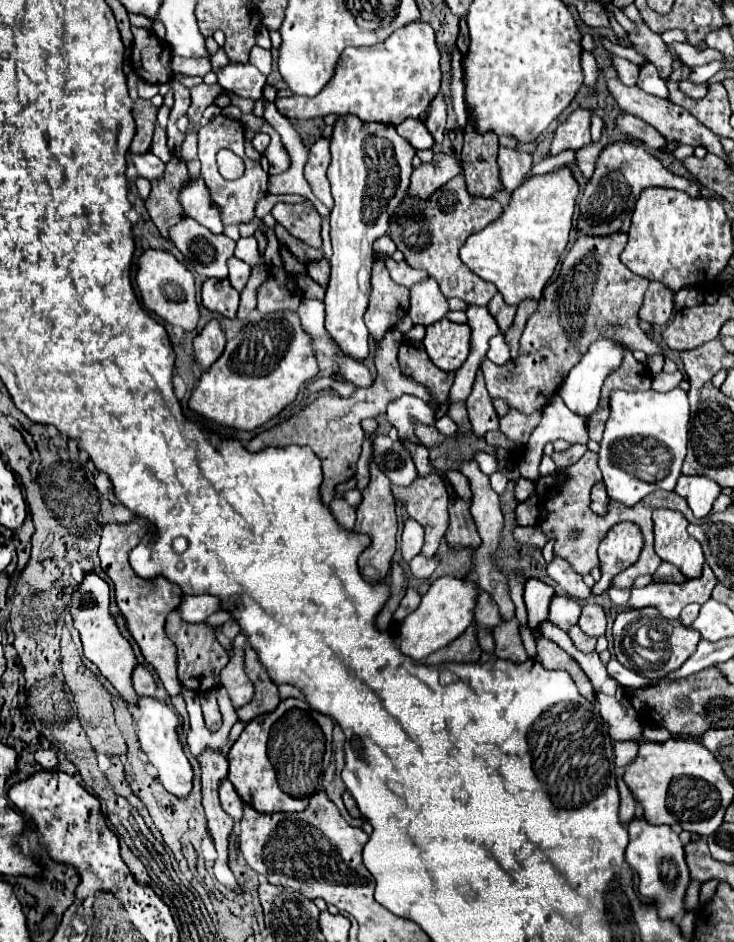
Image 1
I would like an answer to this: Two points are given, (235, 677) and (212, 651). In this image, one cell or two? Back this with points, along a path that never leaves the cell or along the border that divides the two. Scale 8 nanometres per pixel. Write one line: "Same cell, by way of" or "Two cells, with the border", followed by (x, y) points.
Two cells, with the border (219, 684), (217, 678), (220, 674), (220, 671), (228, 664), (228, 661), (230, 660), (229, 649)

